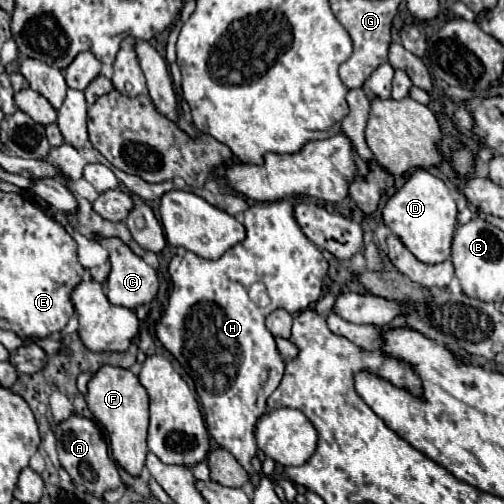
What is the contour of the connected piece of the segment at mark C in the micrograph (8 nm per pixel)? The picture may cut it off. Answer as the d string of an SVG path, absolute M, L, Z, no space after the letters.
M95 237L99 241L101 247L105 247L109 251L109 261L111 261L111 271L107 277L107 297L113 305L121 305L121 307L137 307L137 305L145 305L151 303L153 297L157 295L159 289L159 281L157 281L157 273L151 265L147 265L143 261L143 257L135 255L121 239L117 237Z

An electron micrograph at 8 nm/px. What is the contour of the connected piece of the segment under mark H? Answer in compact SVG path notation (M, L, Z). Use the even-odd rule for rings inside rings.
M283 199L283 201L273 201L273 203L257 203L257 205L253 205L253 207L249 207L249 209L245 211L245 221L243 221L243 223L245 223L245 233L247 233L245 239L243 239L241 243L233 245L229 251L225 251L225 255L221 255L221 259L201 259L201 257L195 255L193 251L187 251L185 255L175 255L175 257L171 259L171 263L169 263L169 275L171 275L173 289L171 289L171 293L169 293L169 305L167 305L167 309L161 313L161 317L159 317L157 323L155 323L155 337L163 343L163 347L165 347L179 363L183 363L183 367L187 369L187 373L193 377L195 389L197 389L197 395L199 395L199 401L201 401L203 411L205 411L205 421L207 421L207 429L209 429L211 437L213 437L223 449L231 451L231 453L235 455L235 459L237 459L247 471L251 471L251 463L249 463L249 461L251 461L251 457L253 457L255 451L257 451L257 443L255 443L255 423L257 423L257 419L267 411L267 403L265 403L265 401L267 401L267 397L277 389L277 385L281 383L283 369L285 369L285 363L283 363L281 355L277 353L275 339L273 339L271 331L265 327L265 315L269 315L269 313L275 311L275 309L285 309L285 311L289 311L289 313L297 313L297 311L311 309L311 307L317 303L319 295L321 295L323 277L327 275L327 261L325 261L325 257L321 255L321 251L301 233L299 225L295 223L295 219L293 219L293 201ZM257 281L261 281L261 283L265 285L265 289L269 291L271 303L269 303L267 307L257 307L257 305L249 299L249 287L251 287L253 283L257 283Z

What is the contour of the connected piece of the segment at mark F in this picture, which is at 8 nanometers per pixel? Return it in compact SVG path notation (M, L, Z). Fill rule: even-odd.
M103 365L89 381L87 407L93 411L95 419L105 427L111 453L115 461L131 475L139 475L145 465L147 455L147 425L149 425L149 395L141 387L139 377L123 367Z

